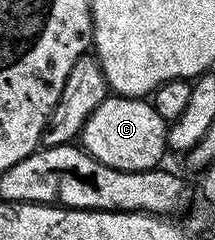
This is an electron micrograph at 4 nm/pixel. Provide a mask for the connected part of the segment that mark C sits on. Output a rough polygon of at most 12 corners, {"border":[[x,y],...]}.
{"border":[[110,94],[78,140],[114,170],[161,163],[168,129],[147,99]]}

